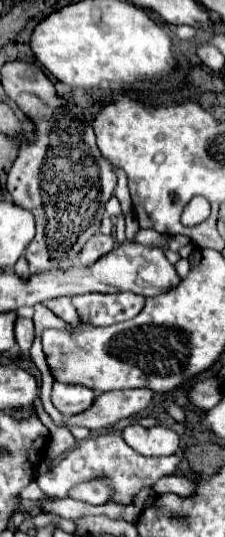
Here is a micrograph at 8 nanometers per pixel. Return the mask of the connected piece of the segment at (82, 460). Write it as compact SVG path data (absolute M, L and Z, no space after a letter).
M107 433L99 437L91 437L87 441L81 441L67 457L65 463L55 465L49 469L45 475L37 479L39 487L49 495L49 497L67 497L73 487L79 483L87 481L109 481L111 485L111 501L119 505L131 505L131 499L135 493L139 493L143 487L151 487L157 479L165 475L173 475L179 467L179 457L169 455L169 457L145 457L137 451L133 451L121 435L117 433Z

